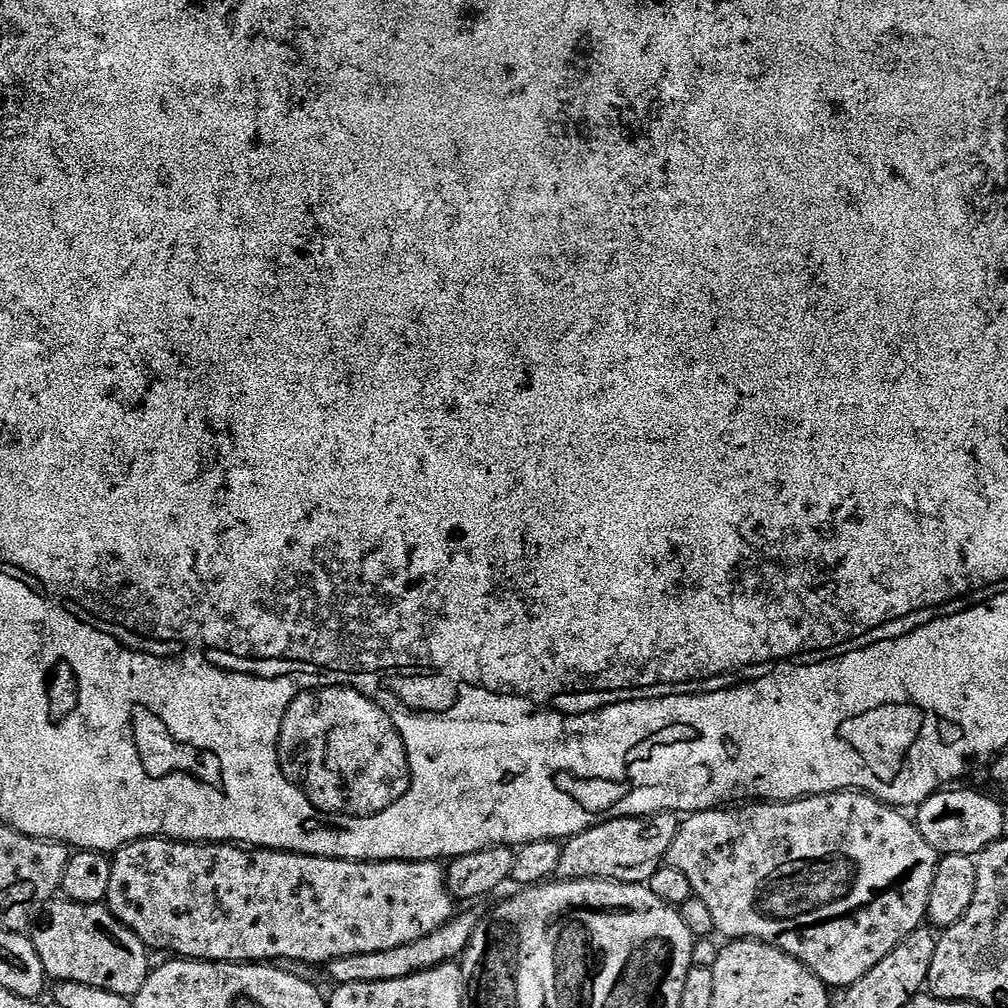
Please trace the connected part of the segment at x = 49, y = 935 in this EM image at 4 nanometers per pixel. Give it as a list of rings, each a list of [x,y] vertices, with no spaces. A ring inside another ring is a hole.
[[[60,898],[49,903],[43,912],[44,917],[37,922],[36,929],[31,929],[30,935],[48,977],[56,982],[69,980],[86,986],[98,986],[98,990],[110,990],[110,994],[129,998],[135,998],[139,994],[150,971],[150,949],[107,906],[103,903],[79,904]]]

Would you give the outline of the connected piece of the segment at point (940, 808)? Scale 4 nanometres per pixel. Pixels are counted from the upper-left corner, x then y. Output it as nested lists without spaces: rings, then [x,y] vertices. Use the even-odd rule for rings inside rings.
[[[956,790],[937,792],[914,812],[916,829],[935,852],[946,856],[962,854],[977,857],[994,842],[1005,839],[1004,808],[994,797],[983,796],[980,792],[952,791]]]

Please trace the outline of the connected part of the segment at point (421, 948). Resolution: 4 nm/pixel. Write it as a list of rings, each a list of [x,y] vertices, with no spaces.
[[[464,912],[453,915],[447,924],[443,924],[438,930],[434,930],[434,934],[418,938],[414,942],[410,942],[406,946],[398,946],[394,950],[378,950],[374,954],[350,954],[343,956],[337,960],[332,960],[326,965],[326,976],[333,985],[353,984],[354,982],[394,982],[398,978],[410,978],[410,974],[418,974],[426,970],[434,970],[443,964],[450,964],[459,961],[463,957],[468,943],[472,941],[478,927],[478,919],[472,912]]]

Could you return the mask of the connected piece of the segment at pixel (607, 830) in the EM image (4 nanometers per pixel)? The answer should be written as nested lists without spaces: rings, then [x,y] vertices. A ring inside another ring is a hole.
[[[658,812],[655,816],[627,816],[594,826],[571,837],[563,845],[562,862],[558,864],[555,879],[647,884],[649,878],[667,861],[668,851],[681,823],[677,813]]]

